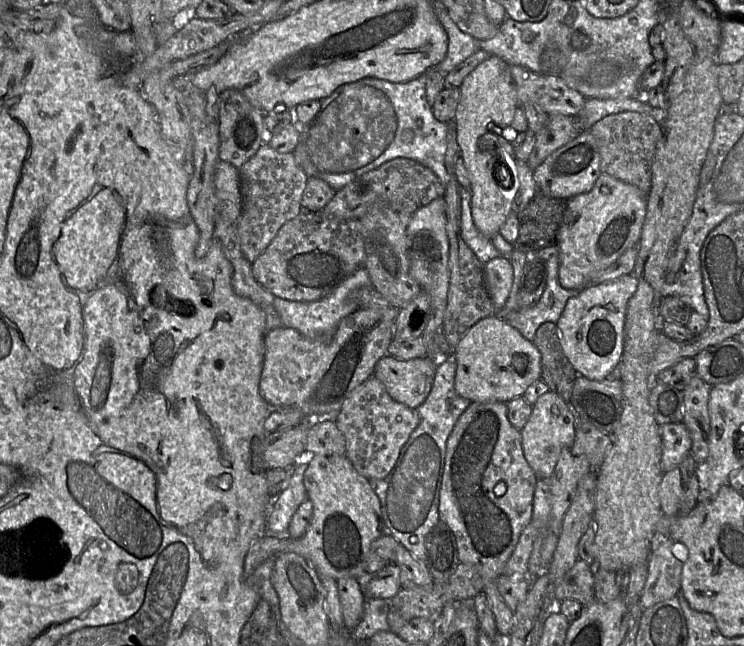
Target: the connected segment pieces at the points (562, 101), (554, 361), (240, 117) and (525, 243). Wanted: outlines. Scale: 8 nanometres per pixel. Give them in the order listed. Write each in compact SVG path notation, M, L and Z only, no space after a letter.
M511 65L510 70L519 106L538 105L548 115L576 116L583 110L586 98L567 86L559 75L538 73L519 65Z
M553 322L540 325L533 343L541 353L541 379L551 391L569 402L578 373L563 351L557 325Z
M226 89L220 94L219 159L238 169L249 161L264 144L265 113L252 105L246 96L237 89Z
M537 191L517 214L519 231L513 249L528 252L556 245L566 202L548 192Z

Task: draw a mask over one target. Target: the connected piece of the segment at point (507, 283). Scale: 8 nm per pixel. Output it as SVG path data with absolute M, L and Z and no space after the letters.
M497 257L483 265L484 282L497 309L504 307L513 283L513 267L508 258Z

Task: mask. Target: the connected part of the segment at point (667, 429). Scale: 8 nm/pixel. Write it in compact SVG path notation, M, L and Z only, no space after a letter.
M683 422L660 425L659 433L662 440L660 467L663 472L667 472L678 467L691 453L692 440Z

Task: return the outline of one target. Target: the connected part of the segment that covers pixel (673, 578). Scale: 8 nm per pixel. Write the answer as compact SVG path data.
M671 538L665 539L650 555L648 575L639 601L643 609L670 599L680 591L683 563L672 552L674 543L679 542L675 542Z

